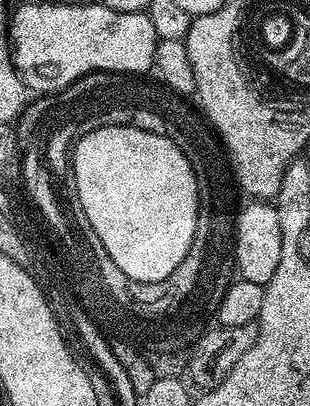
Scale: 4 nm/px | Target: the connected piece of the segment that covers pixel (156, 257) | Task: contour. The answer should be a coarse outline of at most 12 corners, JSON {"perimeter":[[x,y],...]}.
{"perimeter":[[108,125],[72,149],[80,206],[129,278],[158,283],[197,180],[168,137]]}

